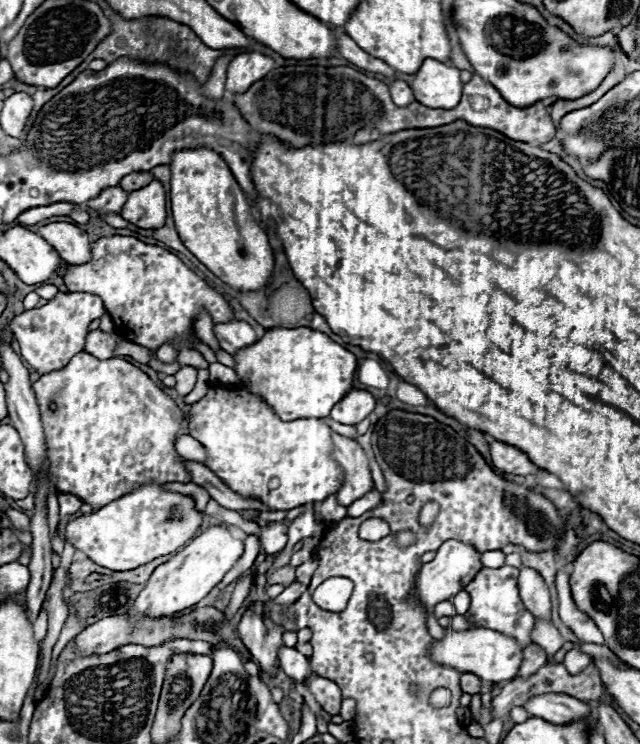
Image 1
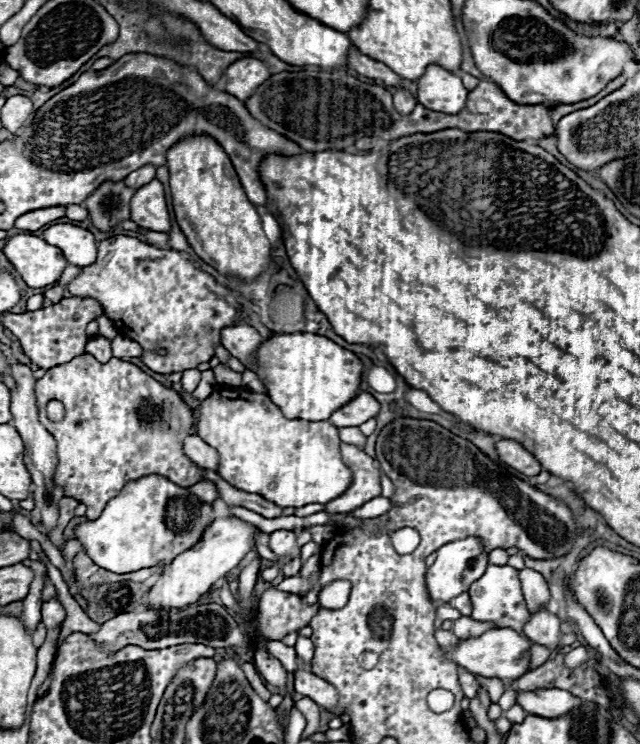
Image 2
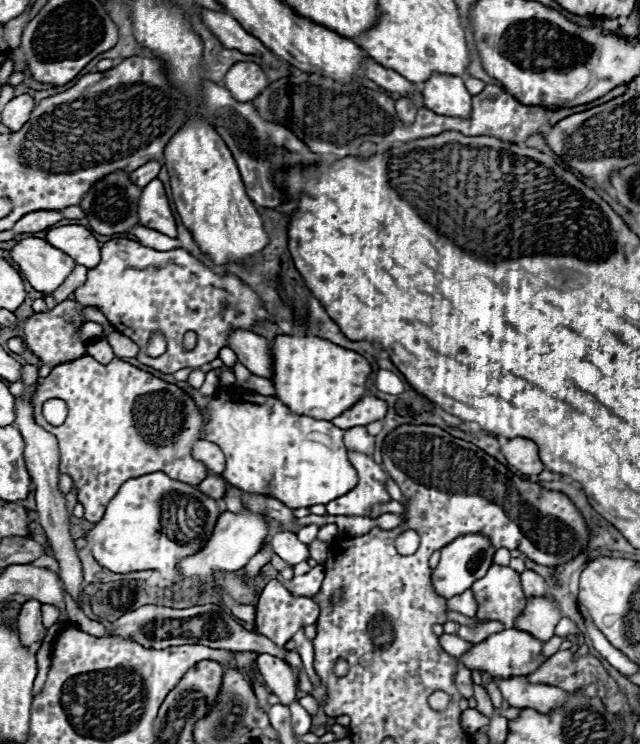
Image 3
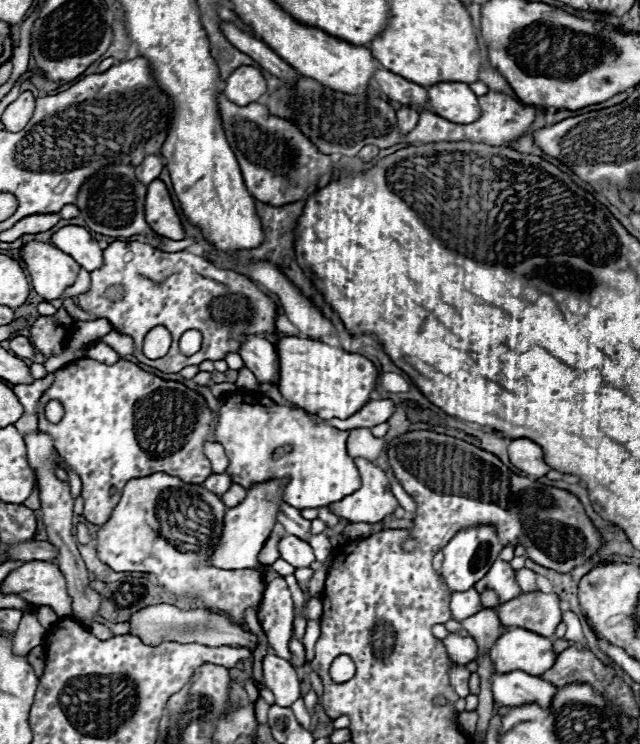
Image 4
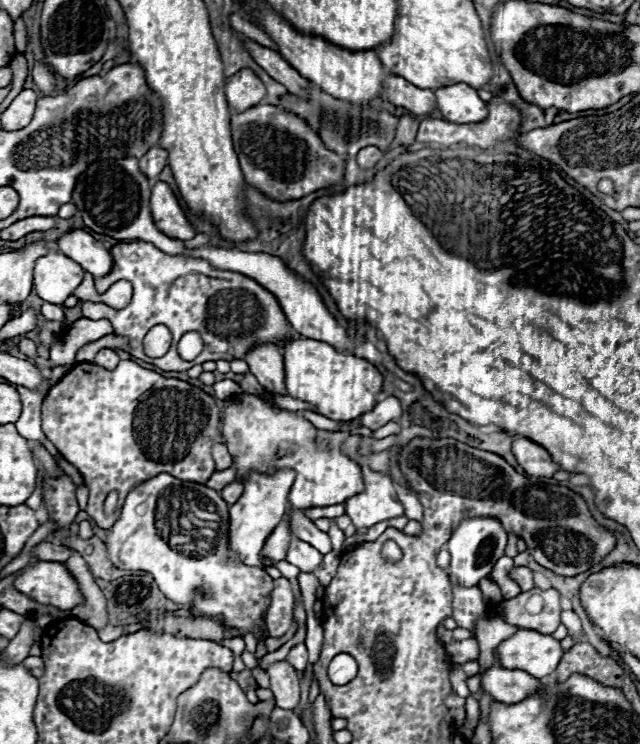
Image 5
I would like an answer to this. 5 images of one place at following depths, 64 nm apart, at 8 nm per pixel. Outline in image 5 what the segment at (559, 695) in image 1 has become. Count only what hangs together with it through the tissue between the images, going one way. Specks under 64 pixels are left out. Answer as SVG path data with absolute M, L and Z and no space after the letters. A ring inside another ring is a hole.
M494 664L486 668L480 674L482 690L488 692L494 700L504 704L514 704L518 700L524 700L526 696L542 690L542 682L534 676L530 676L524 670L508 670L500 664Z

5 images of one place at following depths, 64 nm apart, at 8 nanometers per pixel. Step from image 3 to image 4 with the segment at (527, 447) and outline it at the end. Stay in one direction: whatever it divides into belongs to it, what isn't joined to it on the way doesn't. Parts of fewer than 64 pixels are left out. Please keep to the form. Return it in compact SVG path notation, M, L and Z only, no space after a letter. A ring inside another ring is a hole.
M516 438L516 440L512 440L510 446L508 446L508 456L510 456L510 462L512 462L516 468L520 468L520 470L524 470L526 474L536 476L536 478L546 476L546 474L552 470L552 468L544 462L544 452L542 452L542 448L540 448L536 442L528 440L528 438Z

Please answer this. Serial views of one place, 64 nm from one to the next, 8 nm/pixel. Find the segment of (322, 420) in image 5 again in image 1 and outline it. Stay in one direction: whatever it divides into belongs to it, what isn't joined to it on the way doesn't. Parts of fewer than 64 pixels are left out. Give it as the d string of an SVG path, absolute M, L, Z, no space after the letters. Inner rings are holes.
M352 390L344 396L344 400L340 400L332 412L330 412L330 418L340 422L340 424L358 424L362 422L364 418L368 418L376 408L376 400L370 392L366 390Z

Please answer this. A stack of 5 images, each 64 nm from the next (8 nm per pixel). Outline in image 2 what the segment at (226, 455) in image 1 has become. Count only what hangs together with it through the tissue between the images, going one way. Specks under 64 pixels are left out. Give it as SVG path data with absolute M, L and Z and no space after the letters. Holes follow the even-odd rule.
M216 386L200 404L196 436L218 450L218 474L228 484L244 492L258 492L282 508L328 504L352 484L352 470L340 454L338 428L328 420L290 420L264 394Z

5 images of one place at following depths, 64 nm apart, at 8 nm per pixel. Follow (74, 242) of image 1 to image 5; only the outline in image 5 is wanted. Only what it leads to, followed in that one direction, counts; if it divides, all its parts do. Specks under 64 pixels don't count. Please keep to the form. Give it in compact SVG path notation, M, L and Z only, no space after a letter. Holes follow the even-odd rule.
M70 230L64 236L60 236L58 250L72 258L76 264L80 264L94 278L106 276L114 266L110 248L104 248L102 242L94 240L84 230Z

